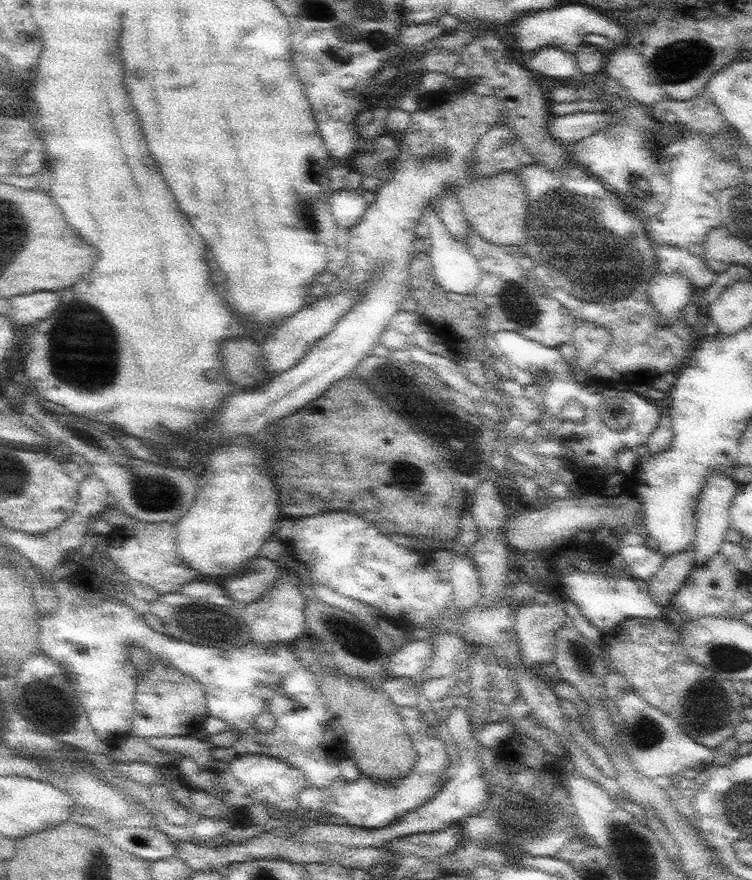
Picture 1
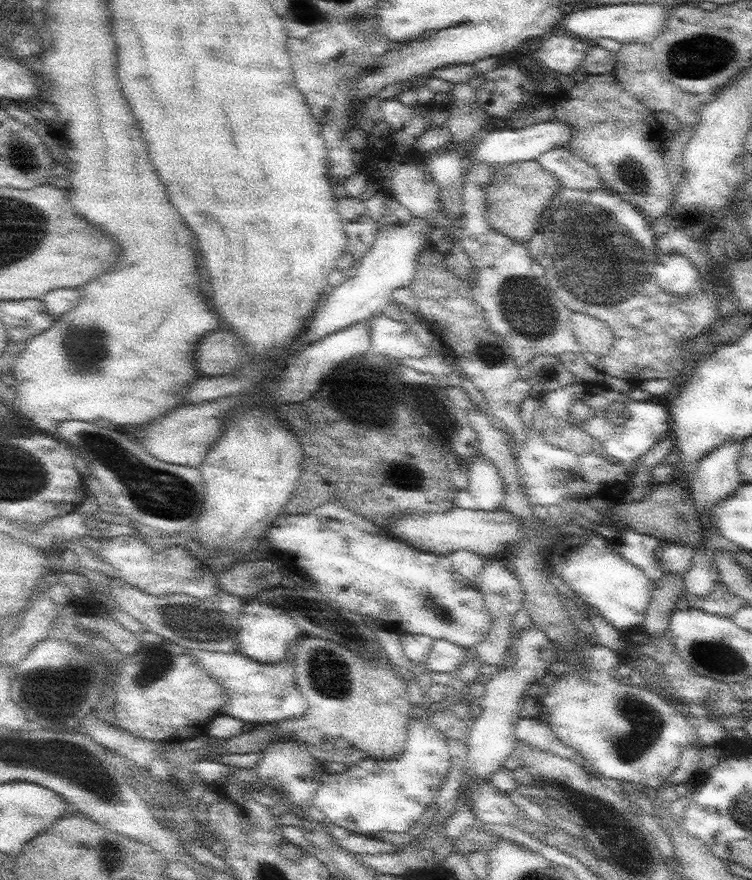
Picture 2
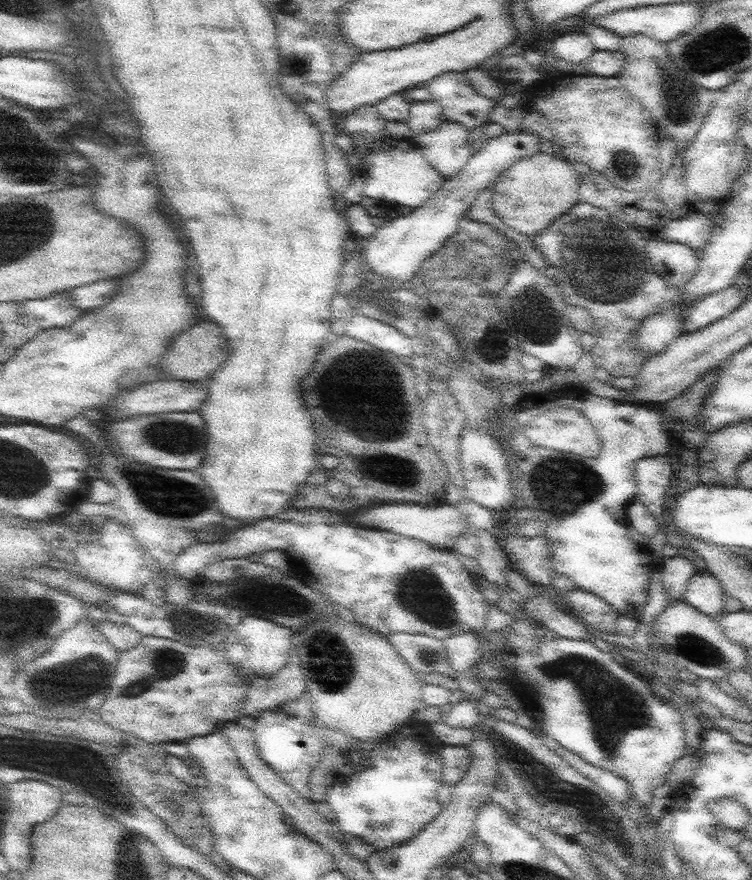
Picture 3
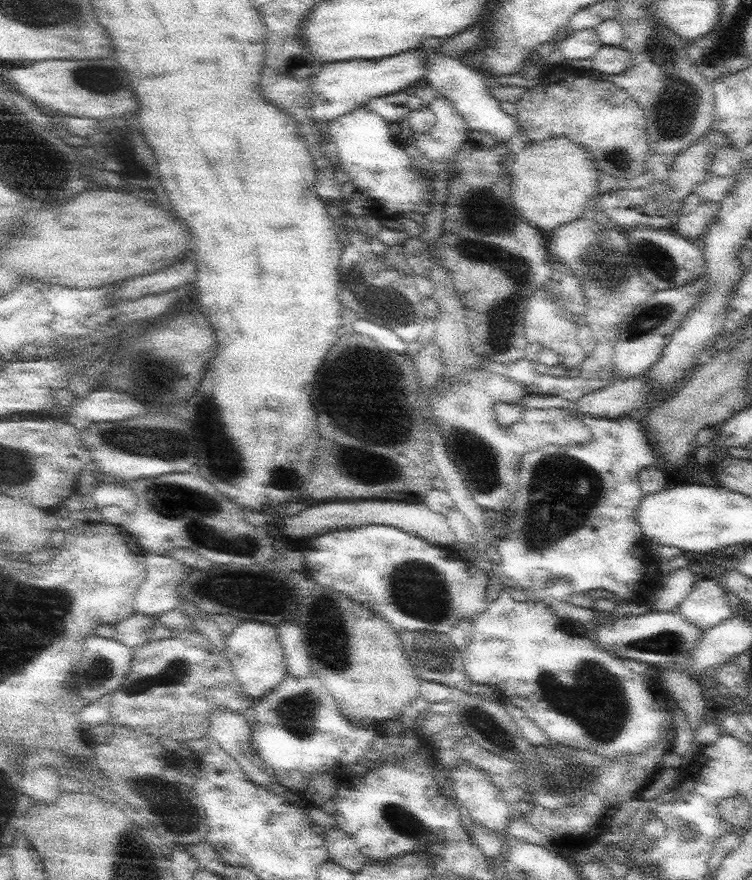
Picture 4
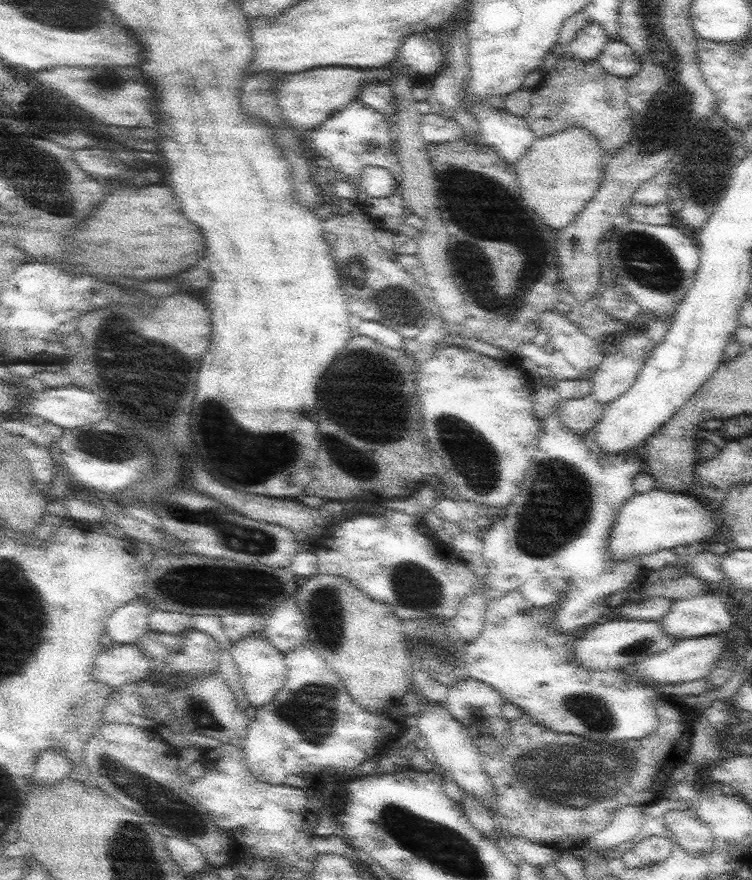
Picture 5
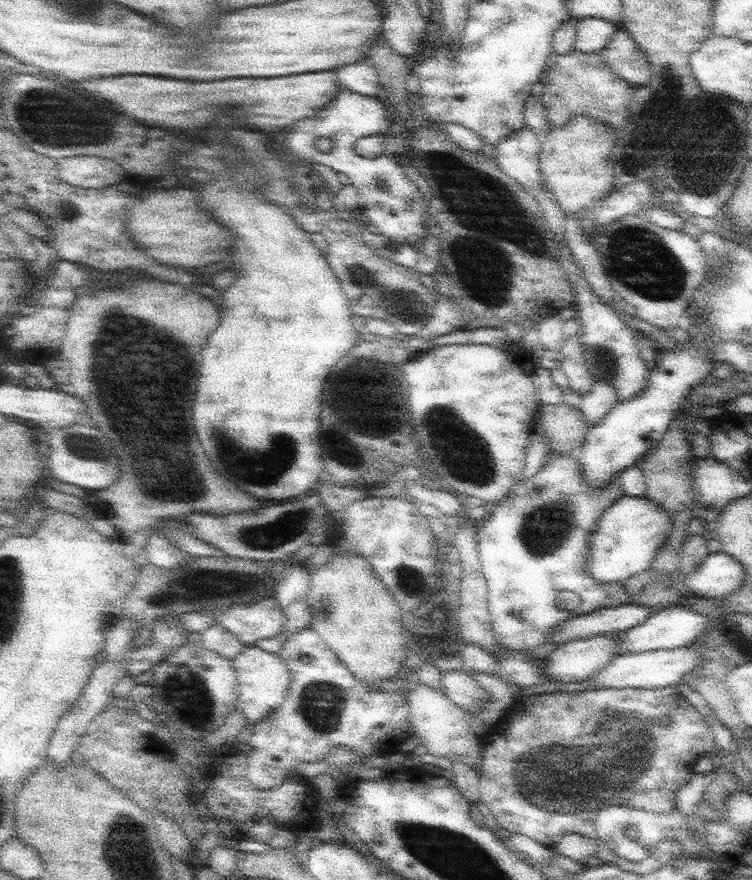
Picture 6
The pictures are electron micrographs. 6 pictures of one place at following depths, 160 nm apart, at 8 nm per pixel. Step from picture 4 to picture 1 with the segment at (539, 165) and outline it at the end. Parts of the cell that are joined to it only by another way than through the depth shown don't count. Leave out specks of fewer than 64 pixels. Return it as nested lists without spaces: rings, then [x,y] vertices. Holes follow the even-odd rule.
[[[514,171],[500,172],[492,177],[476,180],[468,186],[456,186],[456,197],[464,211],[464,217],[480,237],[496,246],[522,246],[526,242],[528,195]]]

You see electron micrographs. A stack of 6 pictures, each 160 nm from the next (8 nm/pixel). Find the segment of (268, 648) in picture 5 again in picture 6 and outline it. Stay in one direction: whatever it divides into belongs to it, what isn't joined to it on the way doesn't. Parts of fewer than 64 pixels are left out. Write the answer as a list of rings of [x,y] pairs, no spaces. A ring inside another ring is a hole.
[[[248,645],[247,648],[244,648],[244,651],[240,652],[233,662],[238,676],[239,690],[234,712],[242,712],[244,718],[249,722],[248,727],[252,728],[262,719],[276,713],[278,708],[284,704],[291,687],[292,676],[288,666],[278,654],[270,654],[255,645]]]

